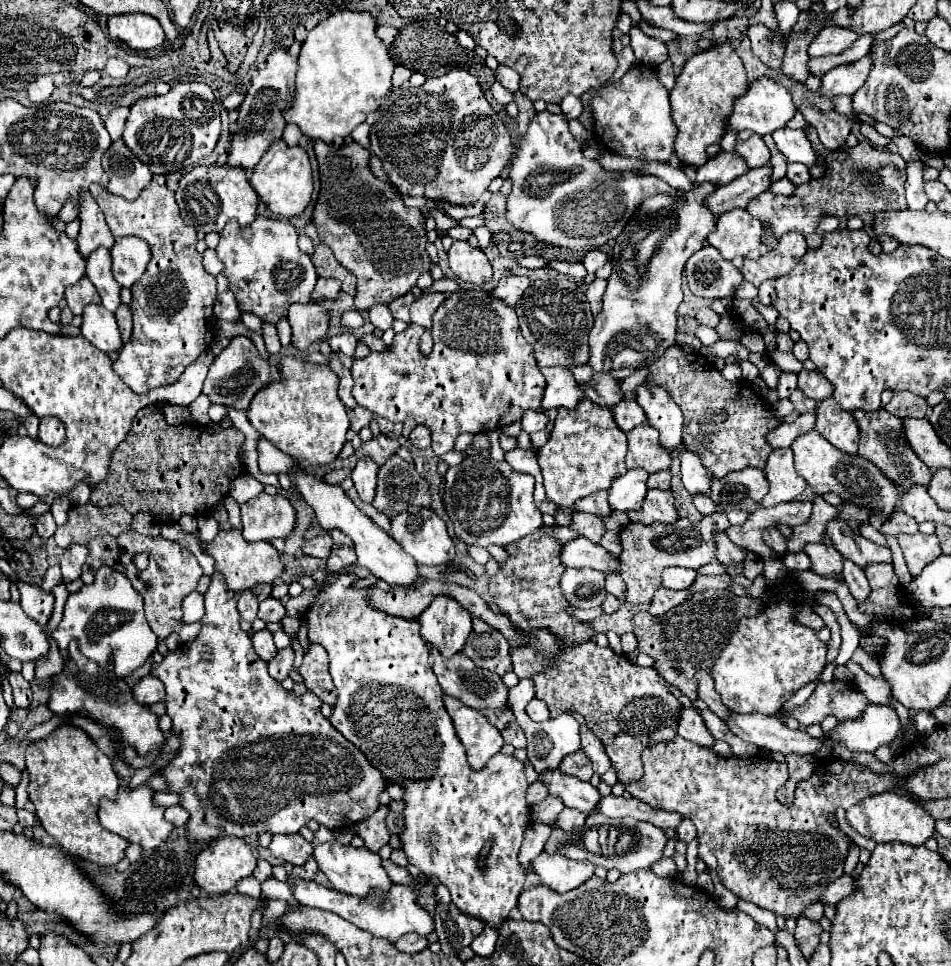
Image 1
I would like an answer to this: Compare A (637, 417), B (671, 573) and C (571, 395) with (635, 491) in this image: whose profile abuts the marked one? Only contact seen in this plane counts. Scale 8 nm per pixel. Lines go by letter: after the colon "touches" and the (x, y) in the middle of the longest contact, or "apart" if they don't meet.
A: apart
B: apart
C: apart

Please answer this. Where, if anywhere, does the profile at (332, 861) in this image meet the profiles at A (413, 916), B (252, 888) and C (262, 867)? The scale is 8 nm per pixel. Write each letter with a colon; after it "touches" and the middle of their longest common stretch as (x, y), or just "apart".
A: touches (361, 896)
B: apart
C: apart

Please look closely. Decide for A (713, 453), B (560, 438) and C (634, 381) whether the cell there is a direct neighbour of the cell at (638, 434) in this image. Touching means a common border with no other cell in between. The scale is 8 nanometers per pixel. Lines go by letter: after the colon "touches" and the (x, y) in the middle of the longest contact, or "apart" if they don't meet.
A: apart
B: touches (626, 452)
C: apart

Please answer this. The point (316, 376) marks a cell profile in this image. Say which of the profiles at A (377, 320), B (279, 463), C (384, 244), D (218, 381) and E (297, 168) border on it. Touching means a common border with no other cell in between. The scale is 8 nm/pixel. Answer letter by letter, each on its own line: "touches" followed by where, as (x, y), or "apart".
A: apart
B: touches (280, 450)
C: apart
D: touches (257, 392)
E: apart

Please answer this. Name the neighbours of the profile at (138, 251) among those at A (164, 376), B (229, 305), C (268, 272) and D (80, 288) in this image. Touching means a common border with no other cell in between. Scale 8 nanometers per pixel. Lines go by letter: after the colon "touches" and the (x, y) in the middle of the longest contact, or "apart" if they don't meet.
A: touches (148, 258)
B: apart
C: apart
D: apart

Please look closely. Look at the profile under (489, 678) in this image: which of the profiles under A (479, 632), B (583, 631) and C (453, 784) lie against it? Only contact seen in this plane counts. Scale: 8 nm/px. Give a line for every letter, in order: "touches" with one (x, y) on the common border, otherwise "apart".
A: touches (480, 666)
B: apart
C: touches (434, 672)

